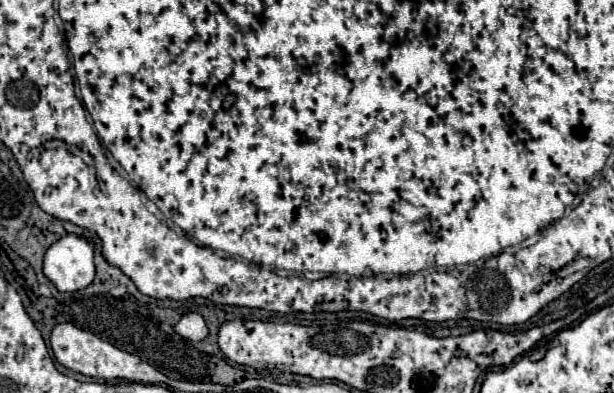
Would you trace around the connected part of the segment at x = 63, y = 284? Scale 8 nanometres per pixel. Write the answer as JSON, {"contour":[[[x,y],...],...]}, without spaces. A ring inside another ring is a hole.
{"contour":[[[67,234],[45,252],[43,272],[61,292],[87,288],[95,278],[93,244],[81,236]]]}

